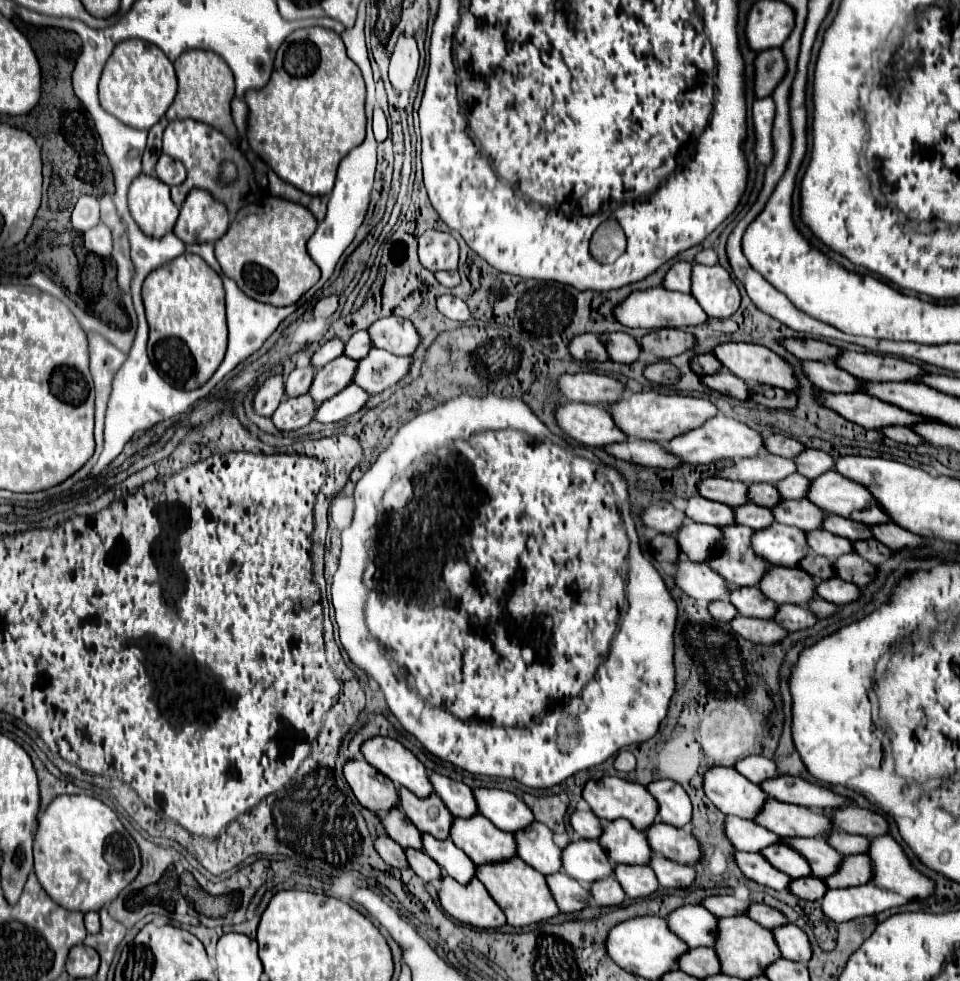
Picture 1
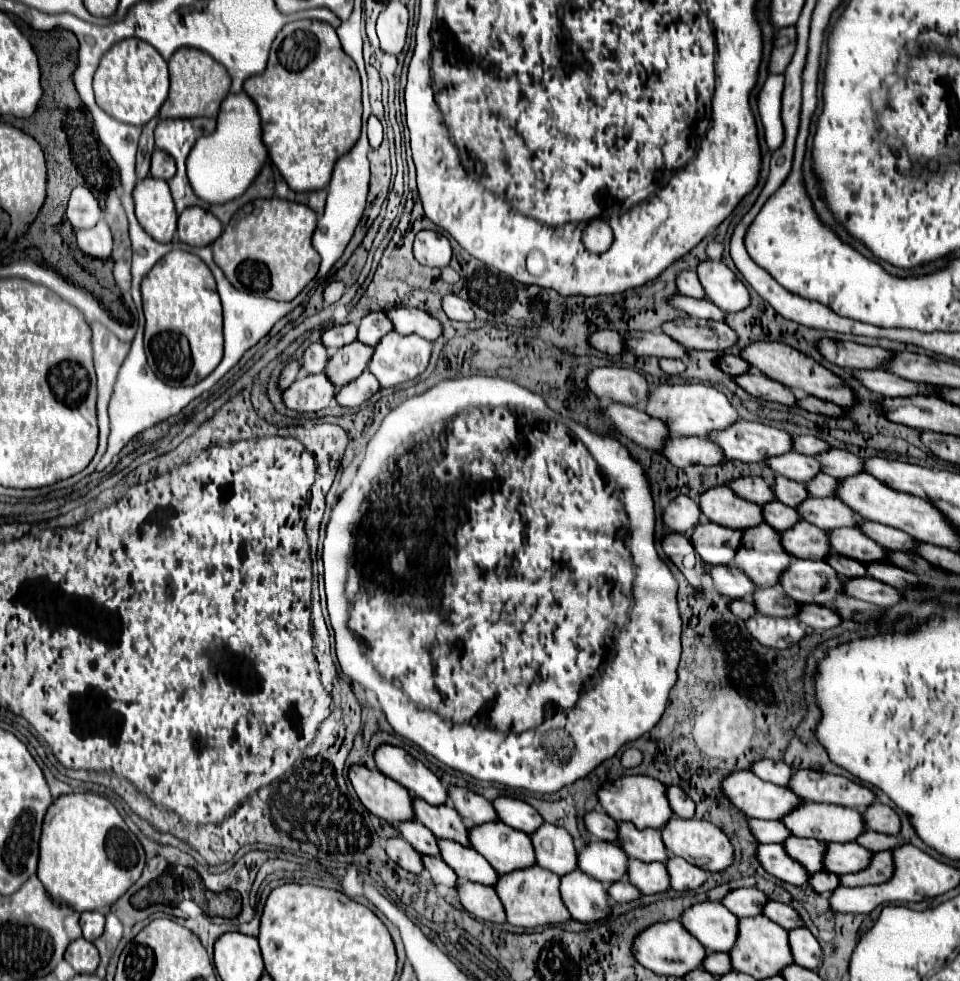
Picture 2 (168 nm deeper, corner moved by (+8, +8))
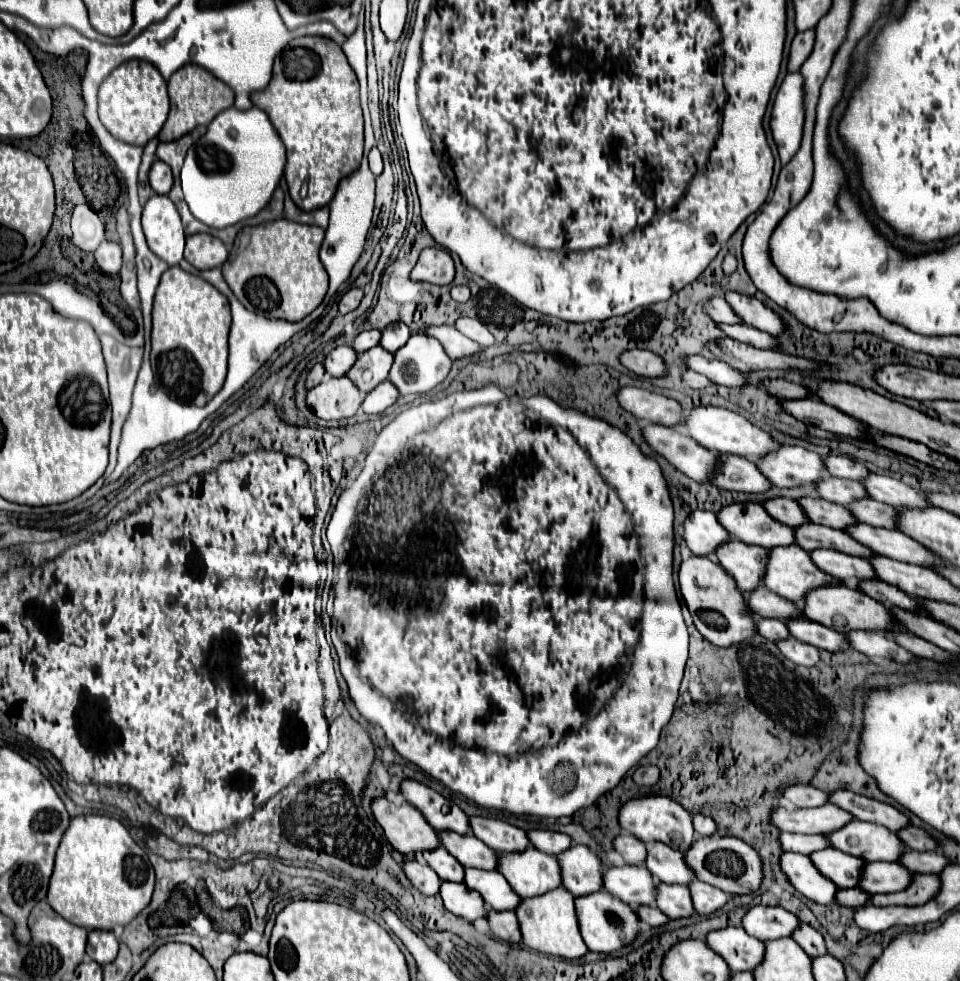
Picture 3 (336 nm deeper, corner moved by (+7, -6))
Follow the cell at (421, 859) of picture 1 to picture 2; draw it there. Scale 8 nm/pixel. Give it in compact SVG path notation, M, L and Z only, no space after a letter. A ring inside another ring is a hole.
M422 856L422 862L424 862L424 870L430 874L430 878L438 884L446 884L450 888L456 886L458 882L458 876L454 874L454 870L450 866L446 866L446 862L442 858L436 858L436 856Z

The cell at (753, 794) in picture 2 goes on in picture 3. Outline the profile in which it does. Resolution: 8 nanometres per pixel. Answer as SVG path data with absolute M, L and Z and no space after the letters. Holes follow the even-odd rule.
M827 804L821 808L807 808L797 812L787 812L785 808L773 810L773 824L781 832L797 832L797 834L829 834L837 832L845 824L853 820L849 812L837 808L835 804Z

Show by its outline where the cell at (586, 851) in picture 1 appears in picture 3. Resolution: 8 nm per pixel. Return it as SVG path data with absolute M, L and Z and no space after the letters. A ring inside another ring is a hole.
M613 866L603 876L603 888L633 908L655 904L657 884L645 866Z

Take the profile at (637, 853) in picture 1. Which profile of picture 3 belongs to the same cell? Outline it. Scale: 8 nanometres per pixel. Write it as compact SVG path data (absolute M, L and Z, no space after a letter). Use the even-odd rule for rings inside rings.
M655 842L649 848L647 856L647 868L649 872L665 884L691 884L695 878L695 872L685 864L685 852L673 850L661 842Z

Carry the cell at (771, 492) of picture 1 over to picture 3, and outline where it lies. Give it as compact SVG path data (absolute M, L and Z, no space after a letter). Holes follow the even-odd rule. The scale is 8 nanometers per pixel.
M801 498L799 504L805 508L805 514L813 524L823 524L839 530L847 530L853 524L859 524L853 512L845 506L839 506L821 498Z

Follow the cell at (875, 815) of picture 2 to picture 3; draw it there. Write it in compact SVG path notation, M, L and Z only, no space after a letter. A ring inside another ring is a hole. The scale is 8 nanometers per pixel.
M907 826L901 832L897 832L897 836L907 844L907 848L911 850L937 850L937 842L935 838L931 838L925 830L915 828L915 826Z

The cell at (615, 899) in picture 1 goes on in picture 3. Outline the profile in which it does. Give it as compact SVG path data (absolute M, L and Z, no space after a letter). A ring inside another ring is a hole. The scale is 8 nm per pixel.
M641 906L639 910L637 910L637 914L639 914L639 918L643 920L643 922L647 922L647 924L651 924L651 926L663 926L663 924L667 924L671 918L669 916L665 916L657 906Z

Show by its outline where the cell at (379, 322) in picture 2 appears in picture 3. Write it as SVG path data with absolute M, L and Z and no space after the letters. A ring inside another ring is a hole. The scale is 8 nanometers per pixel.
M397 322L397 324L391 324L391 326L387 326L387 328L383 330L383 340L381 340L379 344L381 344L385 350L395 352L397 348L401 348L401 346L407 344L409 336L411 336L411 328L409 328L407 324Z

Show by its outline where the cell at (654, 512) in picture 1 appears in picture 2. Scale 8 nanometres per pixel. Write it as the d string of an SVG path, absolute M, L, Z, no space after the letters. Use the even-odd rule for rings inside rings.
M676 496L662 512L662 520L672 532L690 532L698 524L698 516L700 508L688 496Z

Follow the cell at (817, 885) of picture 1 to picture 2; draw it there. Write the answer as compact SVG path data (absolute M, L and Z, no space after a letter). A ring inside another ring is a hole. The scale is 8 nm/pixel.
M820 870L820 872L816 872L816 874L810 876L808 884L810 884L812 890L816 890L816 892L832 892L832 890L840 884L840 880L838 880L836 874L826 872L826 870Z

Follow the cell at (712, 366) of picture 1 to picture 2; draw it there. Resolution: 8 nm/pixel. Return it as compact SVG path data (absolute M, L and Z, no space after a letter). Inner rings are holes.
M722 354L718 358L718 368L724 374L738 376L738 374L744 374L748 370L748 362L744 362L740 356L734 356L734 354Z

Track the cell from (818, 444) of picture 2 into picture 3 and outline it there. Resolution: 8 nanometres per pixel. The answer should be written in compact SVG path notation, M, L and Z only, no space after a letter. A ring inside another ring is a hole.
M827 456L827 458L825 458L825 466L827 466L829 474L831 474L831 476L837 476L837 478L865 480L865 476L871 474L865 464L855 462L855 460L851 460L851 458L847 458L847 456Z

